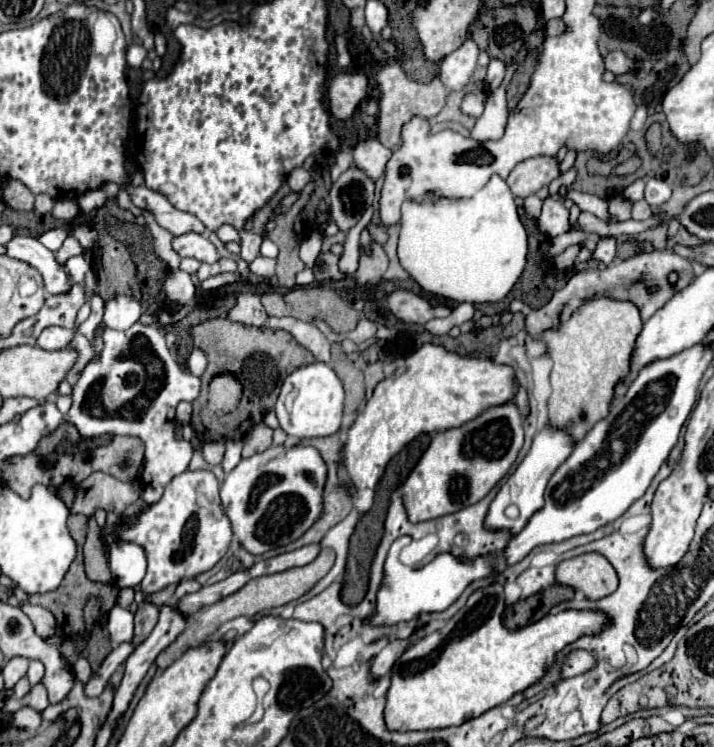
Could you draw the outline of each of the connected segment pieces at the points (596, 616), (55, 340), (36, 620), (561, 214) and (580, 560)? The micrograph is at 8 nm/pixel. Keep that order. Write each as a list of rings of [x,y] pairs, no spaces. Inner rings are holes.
[[[499,583],[477,589],[463,609],[459,609],[443,629],[423,637],[419,643],[411,645],[393,665],[391,671],[391,687],[387,691],[387,705],[385,705],[385,725],[389,731],[417,731],[417,729],[443,729],[465,723],[507,699],[515,693],[527,689],[529,685],[537,683],[545,667],[553,663],[557,651],[565,645],[573,643],[581,635],[599,633],[605,627],[607,617],[601,611],[561,611],[557,615],[545,615],[535,625],[527,625],[523,629],[509,631],[501,623],[503,613],[503,587]]]
[[[47,327],[47,329],[41,331],[41,335],[37,339],[37,345],[41,349],[47,349],[47,351],[57,351],[57,349],[65,349],[71,339],[73,339],[73,329]]]
[[[21,603],[19,607],[21,607],[23,613],[33,621],[35,631],[37,631],[41,637],[49,637],[49,635],[57,633],[55,619],[53,619],[53,615],[51,615],[47,609],[43,609],[43,607],[39,607],[39,605],[29,605],[29,603]]]
[[[545,199],[543,211],[541,211],[537,223],[539,223],[539,229],[543,233],[547,233],[549,237],[557,237],[567,231],[579,229],[577,223],[569,221],[569,211],[565,209],[565,205],[559,201],[553,201],[553,199]]]
[[[585,553],[567,561],[561,561],[555,569],[555,579],[561,585],[583,591],[589,601],[611,595],[617,585],[617,573],[611,563],[599,553]]]

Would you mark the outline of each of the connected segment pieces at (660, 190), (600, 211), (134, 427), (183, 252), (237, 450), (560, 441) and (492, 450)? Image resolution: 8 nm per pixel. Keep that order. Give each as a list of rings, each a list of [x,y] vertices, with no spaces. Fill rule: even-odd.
[[[647,179],[647,185],[645,185],[645,201],[651,207],[663,205],[669,197],[671,197],[671,187],[665,181],[661,181],[661,179]]]
[[[568,190],[564,198],[571,199],[582,211],[587,211],[597,215],[603,221],[609,221],[607,215],[607,201],[595,197],[595,195],[582,193],[575,190]]]
[[[135,323],[125,331],[105,329],[103,331],[103,341],[105,341],[103,351],[85,365],[79,381],[73,385],[73,395],[71,395],[73,405],[71,405],[71,411],[69,411],[67,419],[75,423],[77,431],[83,437],[99,437],[99,435],[105,435],[105,433],[141,437],[143,443],[145,443],[143,477],[141,477],[143,493],[141,493],[141,497],[149,505],[153,505],[161,499],[165,485],[173,477],[187,471],[189,461],[193,457],[193,445],[189,441],[177,438],[175,435],[175,407],[177,407],[179,401],[197,399],[201,381],[199,381],[199,377],[187,373],[171,357],[169,349],[167,349],[165,333],[159,331],[157,327],[147,327],[147,325]]]
[[[187,233],[173,239],[173,249],[179,257],[193,257],[205,263],[215,263],[217,253],[211,241],[199,233]]]
[[[227,441],[227,451],[225,451],[225,457],[223,457],[223,469],[225,473],[229,473],[237,463],[241,461],[241,447],[239,447],[239,441]]]
[[[545,425],[537,437],[533,439],[533,445],[529,449],[529,453],[525,455],[525,459],[519,463],[519,467],[513,471],[513,475],[509,475],[509,479],[501,485],[497,497],[493,499],[491,507],[489,507],[489,513],[485,515],[485,523],[483,527],[487,531],[507,531],[511,537],[515,537],[525,525],[527,525],[527,519],[531,519],[531,515],[535,511],[539,511],[539,507],[543,507],[545,499],[543,499],[543,493],[545,493],[545,487],[547,487],[547,481],[549,477],[555,473],[555,469],[567,459],[567,455],[571,455],[573,451],[573,439],[561,431],[561,429],[553,429],[549,425]],[[509,505],[517,505],[519,507],[519,517],[511,519],[505,515],[505,509]]]
[[[513,401],[489,407],[461,427],[437,433],[403,483],[403,505],[409,521],[437,519],[481,501],[507,475],[521,447],[521,413]]]

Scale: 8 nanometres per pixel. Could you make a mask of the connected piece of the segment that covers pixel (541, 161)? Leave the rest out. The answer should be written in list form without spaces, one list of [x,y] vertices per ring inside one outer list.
[[[533,157],[521,161],[507,177],[507,185],[517,197],[527,197],[537,193],[541,187],[549,185],[553,179],[561,175],[559,159],[557,157]]]

